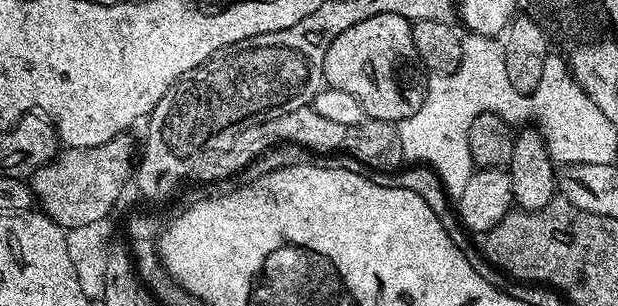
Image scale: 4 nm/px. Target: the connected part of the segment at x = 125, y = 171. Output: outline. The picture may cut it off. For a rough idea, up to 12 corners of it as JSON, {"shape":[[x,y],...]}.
{"shape":[[111,144],[65,148],[29,178],[64,230],[100,225],[133,172]]}

